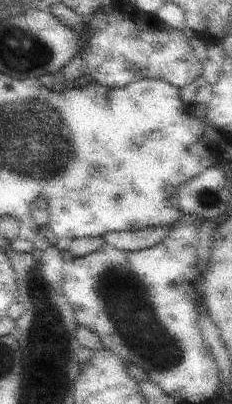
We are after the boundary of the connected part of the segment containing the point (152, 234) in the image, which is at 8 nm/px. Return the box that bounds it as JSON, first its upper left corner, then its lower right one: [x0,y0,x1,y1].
[102,225,174,251]

